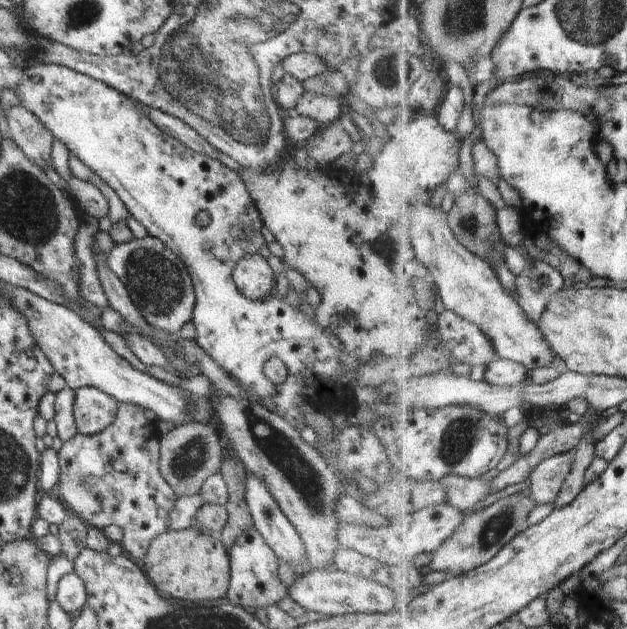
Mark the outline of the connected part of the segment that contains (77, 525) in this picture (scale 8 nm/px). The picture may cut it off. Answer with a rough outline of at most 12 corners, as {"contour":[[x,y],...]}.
{"contour":[[69,512],[59,525],[62,554],[72,563],[87,547],[88,525]]}

